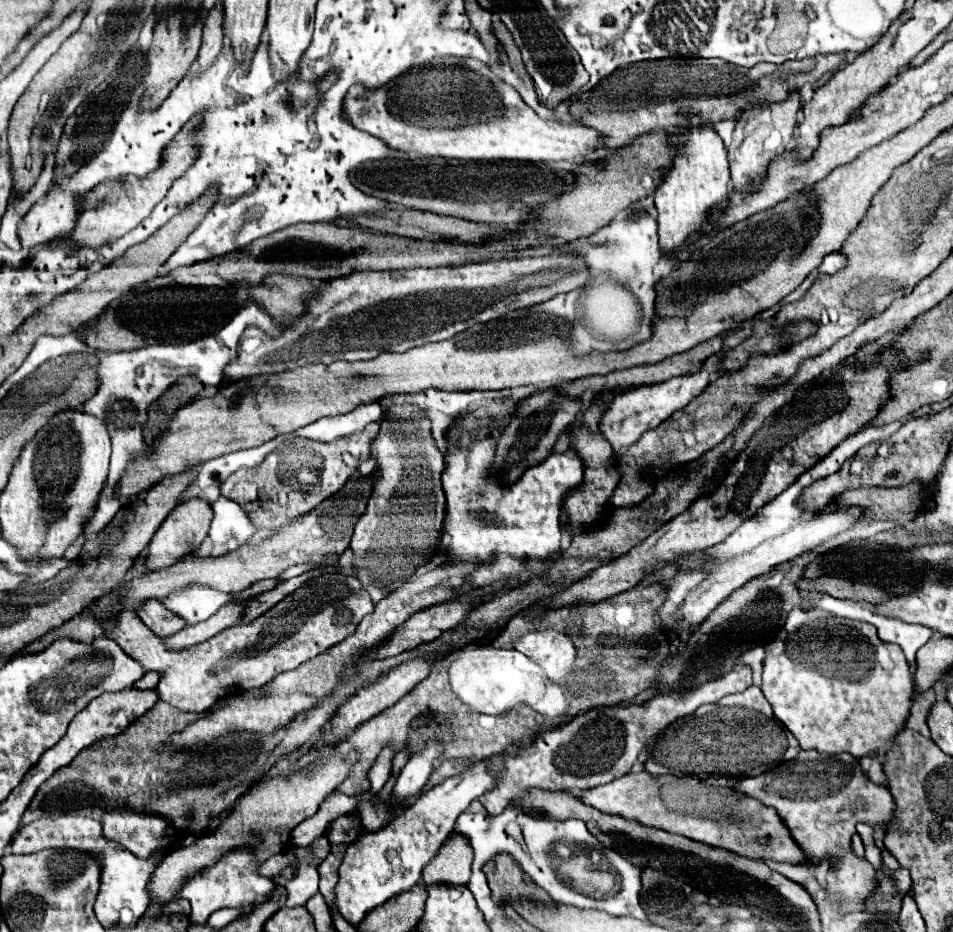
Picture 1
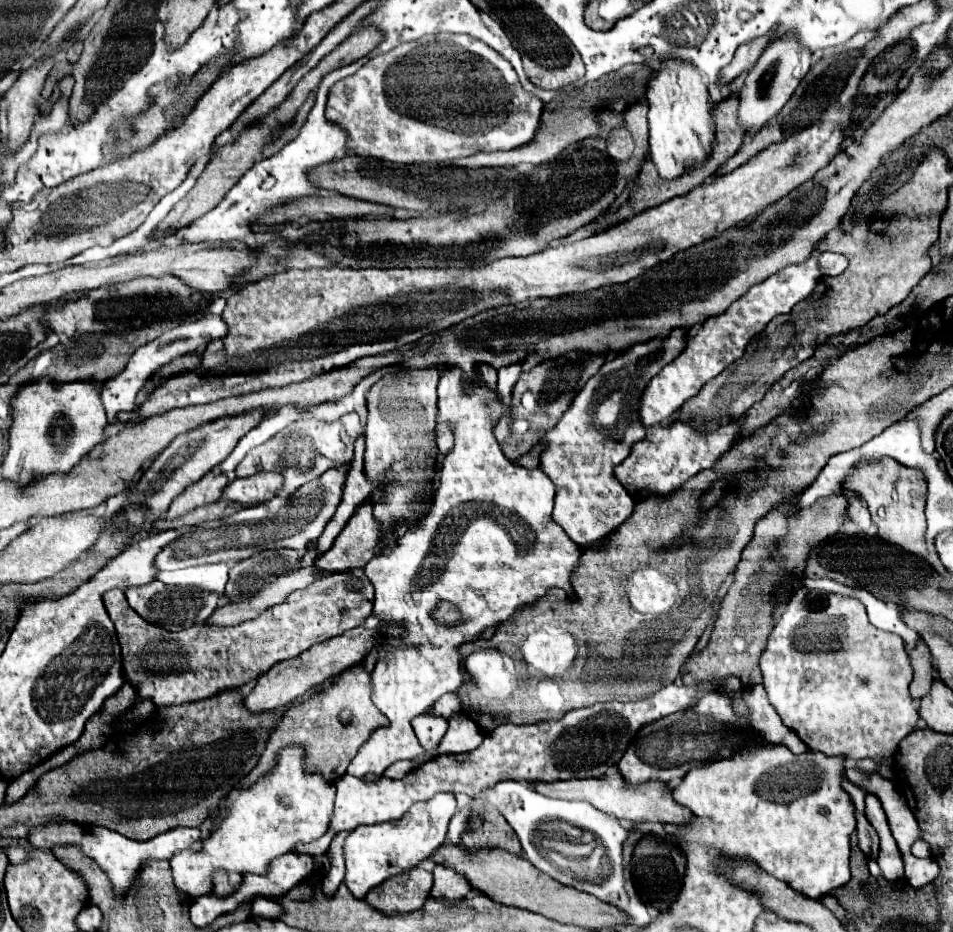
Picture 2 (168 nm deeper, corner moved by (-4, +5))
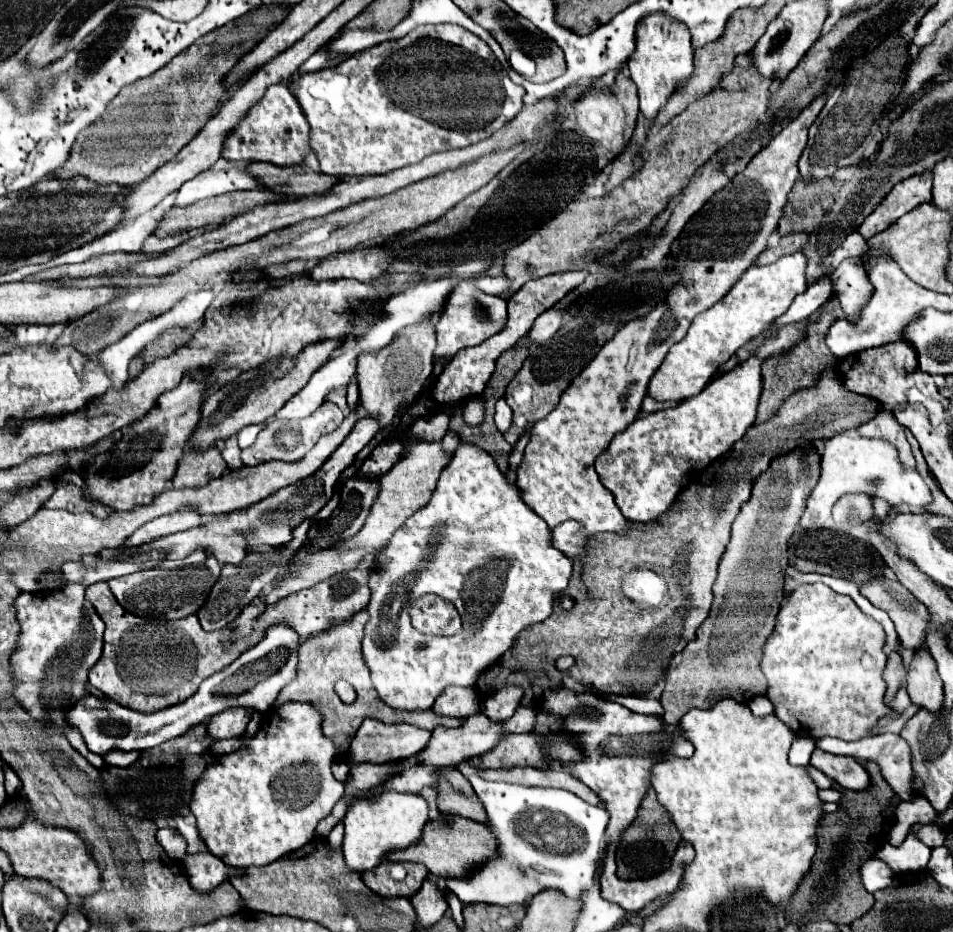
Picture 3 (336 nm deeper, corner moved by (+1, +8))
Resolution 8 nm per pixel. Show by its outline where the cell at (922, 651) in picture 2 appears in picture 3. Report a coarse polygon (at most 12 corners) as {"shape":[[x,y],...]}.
{"shape":[[898,651],[888,655],[884,681],[888,685],[886,703],[892,703],[906,675]]}

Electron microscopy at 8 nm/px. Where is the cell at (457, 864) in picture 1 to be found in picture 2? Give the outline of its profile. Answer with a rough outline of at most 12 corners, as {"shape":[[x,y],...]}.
{"shape":[[435,866],[431,898],[457,902],[469,884],[455,870]]}

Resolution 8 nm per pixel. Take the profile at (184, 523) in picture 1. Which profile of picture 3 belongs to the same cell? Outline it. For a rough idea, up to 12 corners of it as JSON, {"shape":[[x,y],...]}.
{"shape":[[218,447],[182,455],[174,489],[200,487],[226,473]]}

